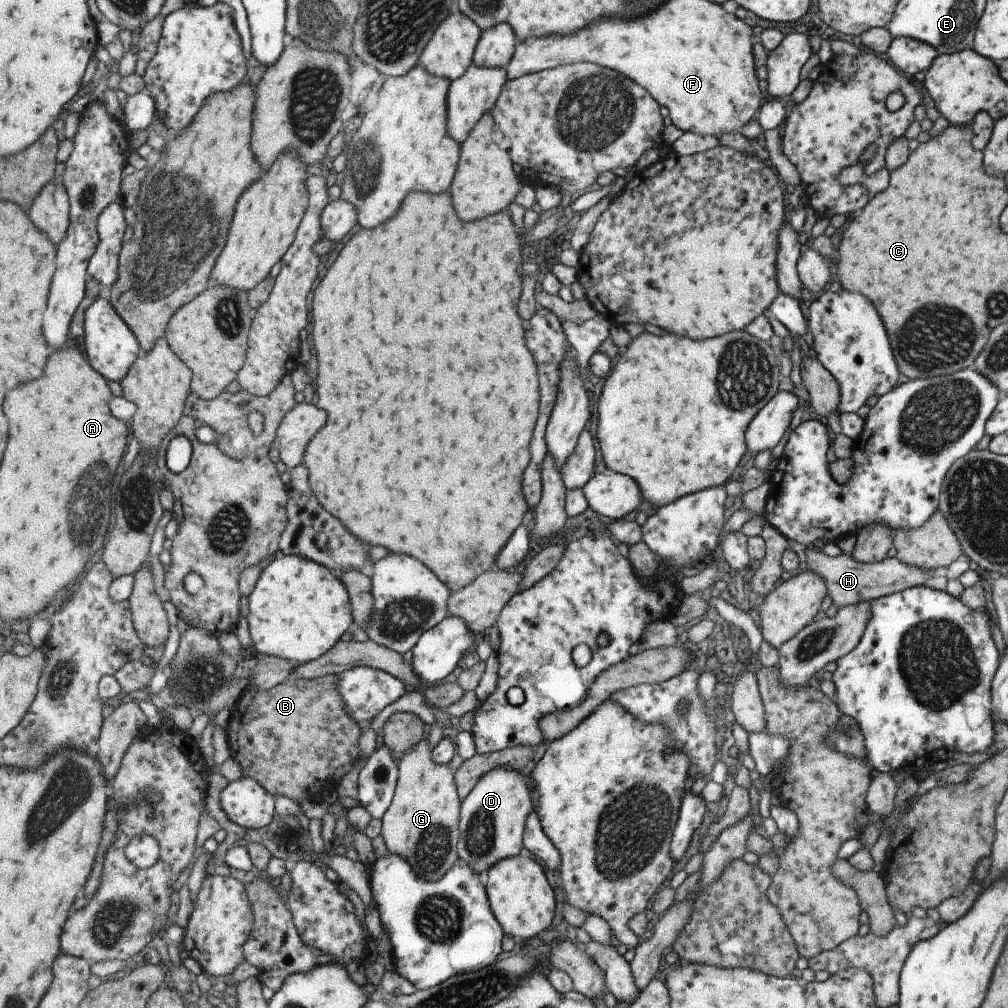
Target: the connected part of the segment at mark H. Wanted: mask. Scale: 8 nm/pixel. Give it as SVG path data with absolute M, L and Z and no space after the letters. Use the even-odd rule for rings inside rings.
M807 545L804 550L806 569L817 573L824 580L827 593L834 607L857 604L859 601L872 601L911 587L919 587L929 578L933 578L945 570L924 569L923 567L908 565L902 563L896 556L886 556L879 562L860 563L847 556L847 552L837 557L828 557L822 552L814 552L808 547L811 546Z

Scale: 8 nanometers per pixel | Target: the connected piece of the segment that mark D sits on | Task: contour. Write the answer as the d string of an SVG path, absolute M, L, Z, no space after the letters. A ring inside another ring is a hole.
M498 766L482 774L473 788L470 788L467 796L460 800L458 839L456 842L458 858L467 862L474 871L484 874L494 862L519 854L522 848L524 824L528 814L532 811L530 791L529 776L522 776L517 769Z

